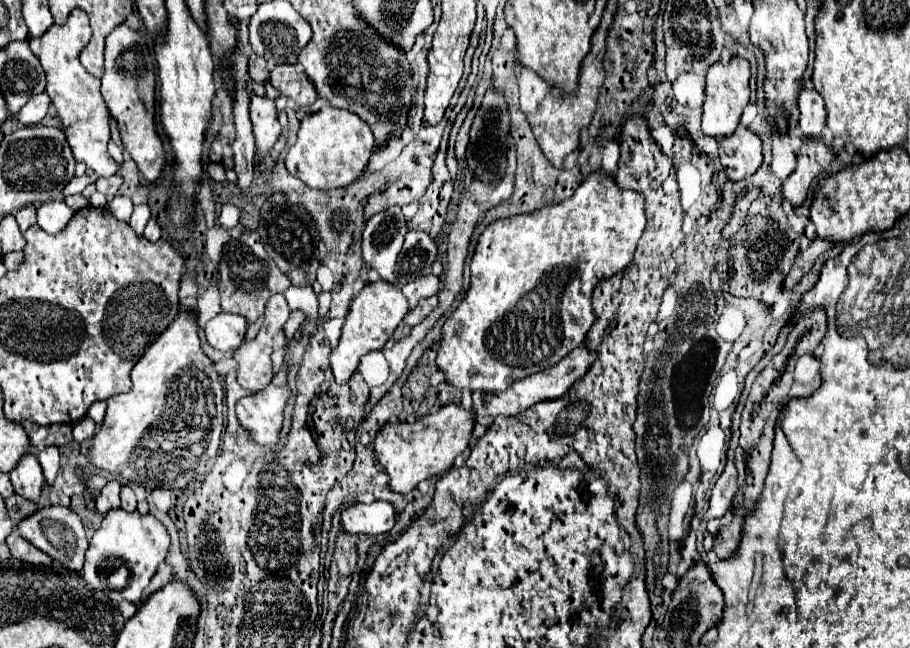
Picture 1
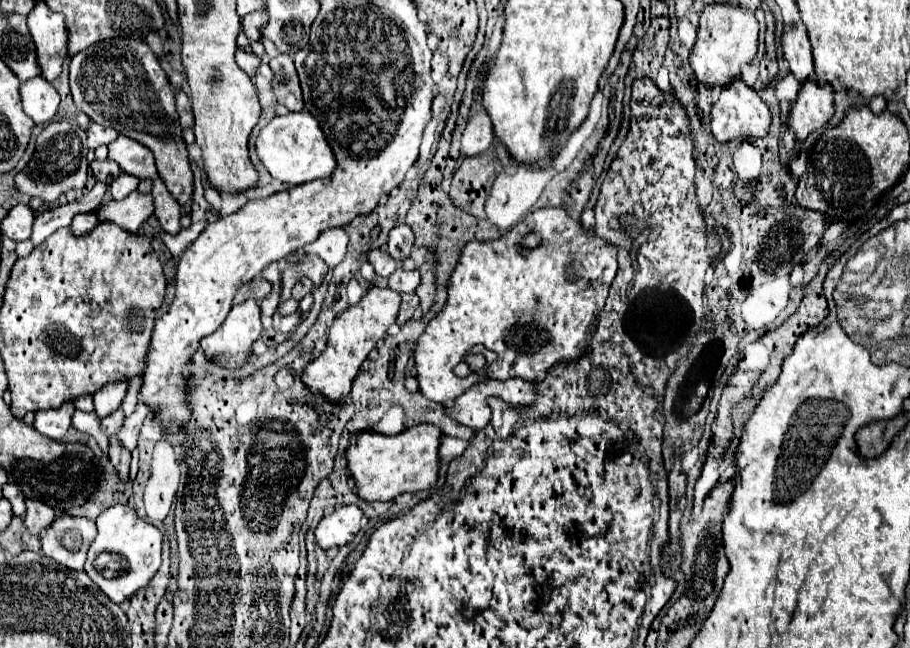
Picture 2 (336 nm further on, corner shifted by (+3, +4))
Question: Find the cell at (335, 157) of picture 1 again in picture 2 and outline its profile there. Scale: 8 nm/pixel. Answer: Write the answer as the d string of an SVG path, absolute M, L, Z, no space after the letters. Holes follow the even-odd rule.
M308 111L300 113L286 113L280 117L274 117L258 135L256 139L256 151L264 167L274 179L280 179L288 185L302 185L306 181L314 179L326 179L334 173L336 159L332 147L326 143L326 135L322 135L322 129L318 127L318 121L314 115L308 115Z

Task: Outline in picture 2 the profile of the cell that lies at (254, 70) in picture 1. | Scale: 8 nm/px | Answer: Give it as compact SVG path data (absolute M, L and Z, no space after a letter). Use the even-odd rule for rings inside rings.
M264 11L250 13L242 19L242 29L244 29L250 43L256 43L256 41L262 39L262 27L266 25L266 21L268 21L268 17L266 17Z

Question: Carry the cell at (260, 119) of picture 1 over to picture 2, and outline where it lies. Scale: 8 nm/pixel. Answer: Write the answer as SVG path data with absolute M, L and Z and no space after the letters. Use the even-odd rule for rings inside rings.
M240 49L240 51L236 51L236 63L238 63L238 67L242 69L242 71L246 71L248 75L250 75L250 79L254 81L254 77L256 77L256 69L260 67L260 57L256 57L256 55L248 55L244 49Z

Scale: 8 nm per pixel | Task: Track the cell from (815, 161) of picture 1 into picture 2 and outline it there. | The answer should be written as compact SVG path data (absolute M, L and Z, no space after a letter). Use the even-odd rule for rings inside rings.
M806 81L802 85L802 91L788 117L788 127L792 129L796 141L806 141L810 133L830 123L834 117L832 99L834 89L830 85L820 87L812 81Z

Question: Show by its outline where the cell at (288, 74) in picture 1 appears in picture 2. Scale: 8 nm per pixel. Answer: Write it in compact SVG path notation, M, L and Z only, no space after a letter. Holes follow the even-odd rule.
M278 55L270 61L270 67L274 71L274 93L278 97L278 103L290 111L302 111L304 101L302 101L302 91L292 57Z

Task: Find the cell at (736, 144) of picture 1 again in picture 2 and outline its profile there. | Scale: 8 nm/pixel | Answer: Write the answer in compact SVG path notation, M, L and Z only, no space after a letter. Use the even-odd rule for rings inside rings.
M734 79L730 87L722 91L718 101L712 107L712 133L718 143L728 143L734 139L748 139L748 137L766 137L770 127L770 111L764 101L758 97L756 91L744 85L742 79Z

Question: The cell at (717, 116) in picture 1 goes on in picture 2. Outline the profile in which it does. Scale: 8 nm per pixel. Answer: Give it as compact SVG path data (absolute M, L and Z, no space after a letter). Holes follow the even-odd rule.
M710 5L700 17L700 29L696 45L690 53L690 65L696 73L696 79L708 87L726 87L736 77L744 63L750 63L756 57L758 49L758 21L756 17L742 7L730 5Z

